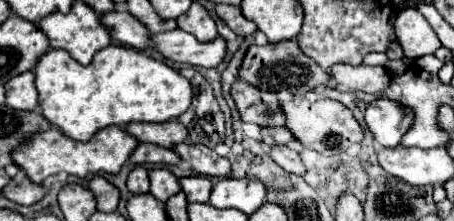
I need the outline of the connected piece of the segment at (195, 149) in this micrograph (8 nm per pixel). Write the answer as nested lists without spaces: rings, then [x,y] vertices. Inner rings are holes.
[[[178,144],[174,148],[176,154],[182,156],[182,160],[190,162],[192,168],[198,174],[204,176],[220,176],[220,178],[228,178],[232,176],[230,172],[230,162],[222,156],[218,156],[212,148],[204,146],[204,144]]]

